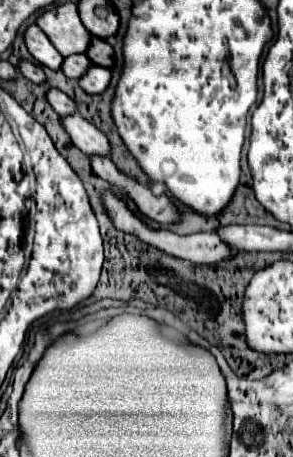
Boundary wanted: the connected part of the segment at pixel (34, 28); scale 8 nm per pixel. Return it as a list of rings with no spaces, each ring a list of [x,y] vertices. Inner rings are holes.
[[[30,25],[26,29],[26,33],[24,33],[24,39],[26,39],[28,51],[32,53],[32,57],[40,65],[46,65],[46,67],[50,67],[54,71],[58,71],[62,67],[64,57],[56,51],[56,47],[50,43],[50,39],[44,35],[44,31],[38,25]]]

